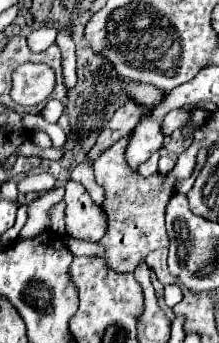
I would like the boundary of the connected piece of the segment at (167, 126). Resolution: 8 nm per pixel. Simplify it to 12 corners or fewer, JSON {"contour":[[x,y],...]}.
{"contour":[[168,112],[162,118],[162,134],[170,136],[184,128],[186,112]]}

